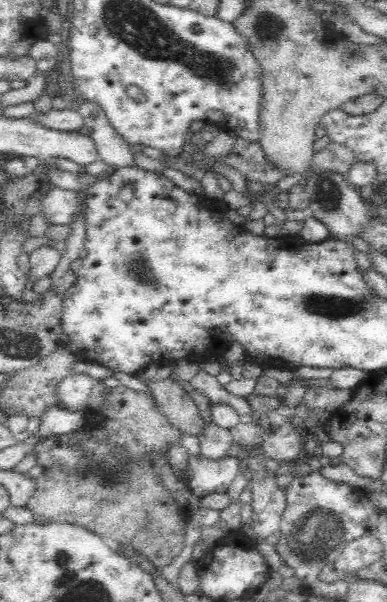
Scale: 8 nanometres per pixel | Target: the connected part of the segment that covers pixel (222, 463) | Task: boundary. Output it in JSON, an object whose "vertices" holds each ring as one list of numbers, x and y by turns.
{"vertices":[[188,455,178,476,185,482,192,495,208,497,222,493,233,483,240,462,236,457,207,459,202,455]]}

